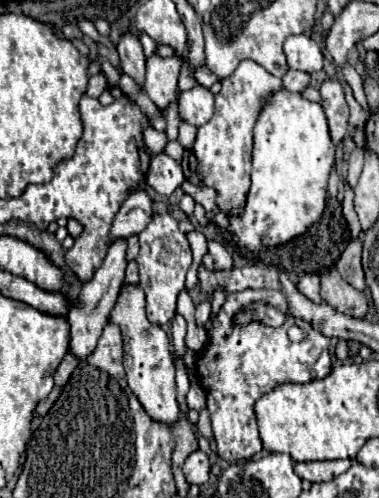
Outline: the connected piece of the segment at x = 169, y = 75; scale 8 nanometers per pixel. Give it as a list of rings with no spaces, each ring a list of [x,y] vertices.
[[[154,52],[150,58],[146,58],[144,90],[150,96],[150,100],[162,110],[168,108],[172,100],[176,100],[178,72],[180,72],[180,60],[176,56],[162,58],[158,56],[158,52]]]

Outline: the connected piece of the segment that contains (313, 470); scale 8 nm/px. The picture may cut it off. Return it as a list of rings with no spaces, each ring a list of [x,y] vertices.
[[[316,460],[316,462],[296,462],[294,472],[300,478],[310,482],[326,482],[334,476],[346,472],[350,468],[350,460]]]

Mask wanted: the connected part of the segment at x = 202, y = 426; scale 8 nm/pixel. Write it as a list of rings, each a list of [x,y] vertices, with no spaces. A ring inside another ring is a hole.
[[[206,406],[199,412],[199,420],[196,424],[199,433],[209,441],[213,438],[213,431],[210,421],[210,413]]]

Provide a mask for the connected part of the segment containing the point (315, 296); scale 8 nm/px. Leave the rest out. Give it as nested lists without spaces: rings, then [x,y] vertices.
[[[304,274],[298,282],[298,290],[312,302],[320,304],[322,298],[320,298],[320,282],[318,282],[318,276],[316,274]]]

